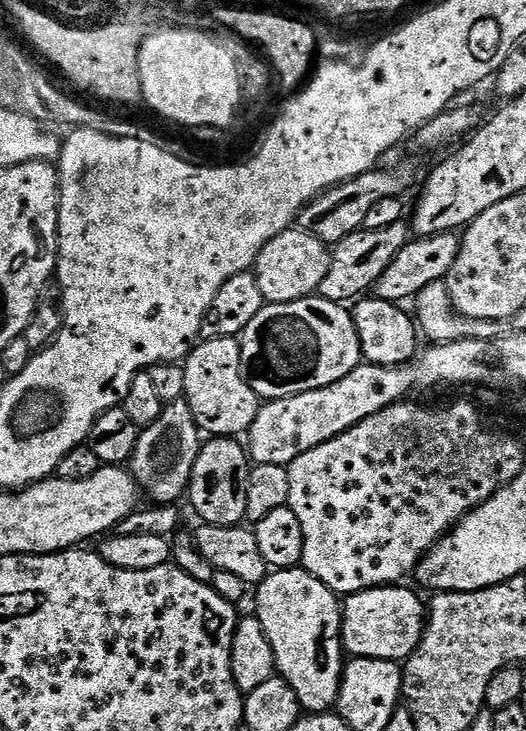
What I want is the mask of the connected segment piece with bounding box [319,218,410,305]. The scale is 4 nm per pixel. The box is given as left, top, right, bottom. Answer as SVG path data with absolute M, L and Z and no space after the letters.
M404 218L382 230L364 228L350 234L350 238L342 238L342 242L331 249L330 270L327 271L326 278L322 280L319 295L335 304L347 305L349 302L371 293L382 278L382 274L386 274L386 270L394 262L394 258L398 258L398 254L409 242L410 224Z

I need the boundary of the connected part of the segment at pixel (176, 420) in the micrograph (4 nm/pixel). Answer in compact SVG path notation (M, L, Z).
M187 400L164 405L158 422L141 431L136 449L130 461L130 471L136 480L136 487L149 496L153 505L175 505L176 499L183 497L188 490L190 474L200 453L202 433L194 422L194 414Z

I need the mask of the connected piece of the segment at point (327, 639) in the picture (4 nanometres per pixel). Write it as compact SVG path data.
M303 566L269 571L255 592L254 615L262 622L266 638L270 638L277 673L298 694L305 713L329 711L340 693L340 678L346 663L340 642L341 601Z

